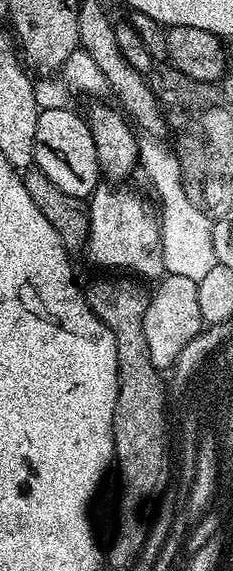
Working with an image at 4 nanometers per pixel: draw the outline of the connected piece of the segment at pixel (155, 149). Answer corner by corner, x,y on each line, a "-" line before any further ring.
140,136
137,140
138,166
151,181
159,196
159,222
163,265
166,274
190,276
192,280
203,279
217,264
215,257
212,219
187,198
182,177
182,165
175,151
165,147
156,136

